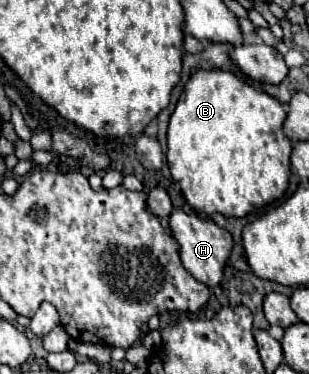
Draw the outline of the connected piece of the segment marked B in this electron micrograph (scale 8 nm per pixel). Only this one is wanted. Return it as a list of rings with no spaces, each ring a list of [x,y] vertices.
[[[194,70],[194,74],[190,76],[190,80],[186,82],[184,86],[184,94],[180,96],[178,104],[176,104],[176,110],[172,112],[170,116],[170,126],[168,126],[168,152],[166,152],[166,158],[168,158],[168,164],[170,164],[170,174],[172,178],[180,184],[182,188],[182,194],[184,198],[188,200],[188,204],[198,210],[198,212],[206,212],[206,214],[212,214],[212,212],[218,212],[226,218],[234,216],[234,218],[244,218],[246,214],[262,208],[264,204],[270,204],[272,200],[280,198],[286,188],[288,188],[288,176],[290,176],[290,152],[292,152],[292,142],[284,136],[282,132],[282,122],[286,118],[286,112],[284,112],[284,106],[268,96],[266,92],[262,90],[256,90],[254,86],[246,84],[244,80],[240,80],[238,76],[234,76],[230,70]]]

